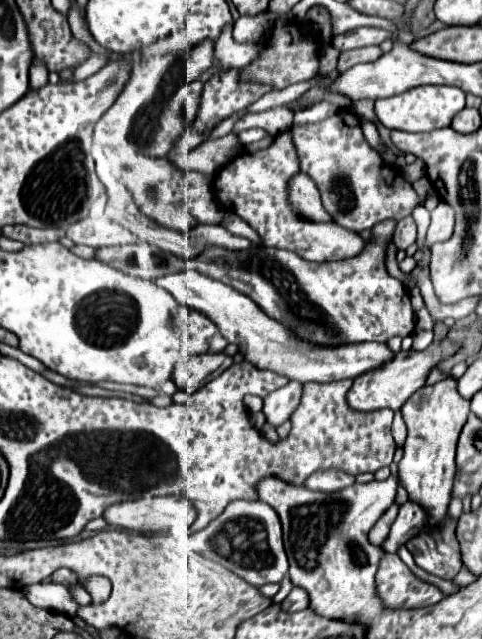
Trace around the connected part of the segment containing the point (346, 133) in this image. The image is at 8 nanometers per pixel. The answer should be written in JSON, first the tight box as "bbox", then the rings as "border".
{"bbox":[291,110,419,232],"border":[[[339,110],[317,124],[293,126],[291,134],[301,172],[317,184],[323,208],[335,224],[361,232],[387,218],[401,220],[419,204],[419,196],[401,180],[401,174],[395,170],[385,170],[383,158],[369,146],[361,132],[361,122],[351,110]]]}

